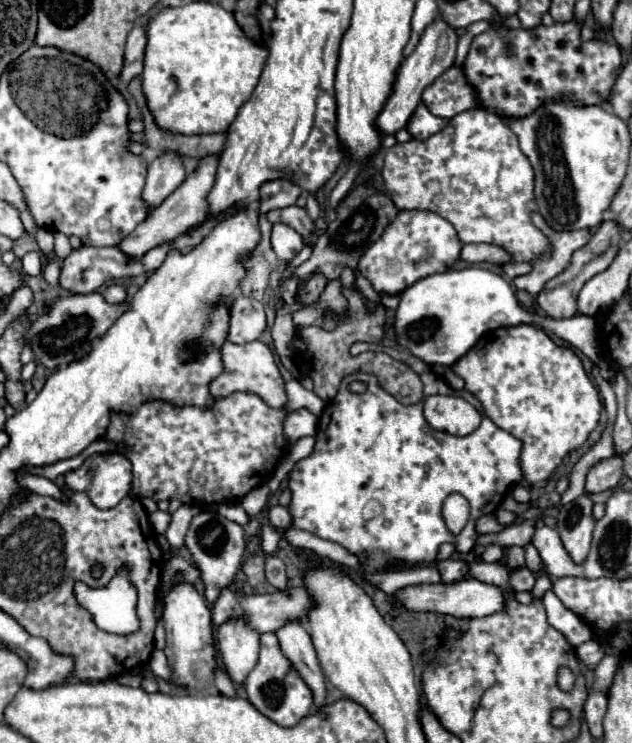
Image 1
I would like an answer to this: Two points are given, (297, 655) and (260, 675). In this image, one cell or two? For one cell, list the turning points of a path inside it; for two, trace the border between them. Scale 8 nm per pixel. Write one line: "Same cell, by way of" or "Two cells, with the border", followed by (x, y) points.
Two cells, with the border (275, 632), (284, 657), (292, 663), (292, 667), (304, 680), (308, 689), (312, 691), (314, 709)

